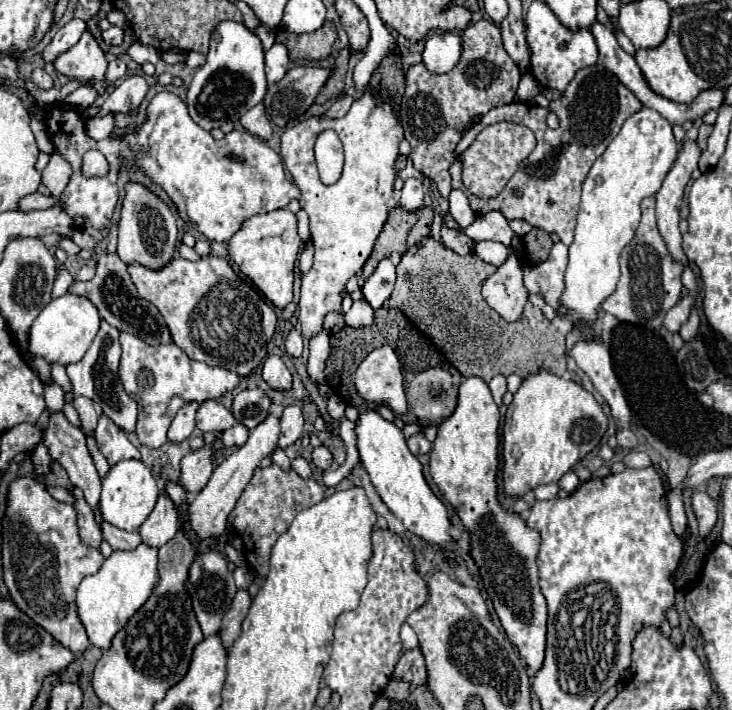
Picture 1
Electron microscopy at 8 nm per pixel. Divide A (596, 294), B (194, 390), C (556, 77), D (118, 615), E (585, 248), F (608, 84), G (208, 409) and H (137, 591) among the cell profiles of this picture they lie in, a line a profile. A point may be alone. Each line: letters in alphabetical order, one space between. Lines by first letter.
A E
B
C
D H
F
G

